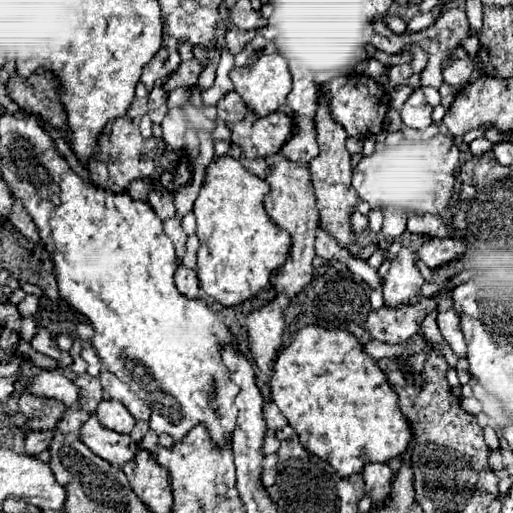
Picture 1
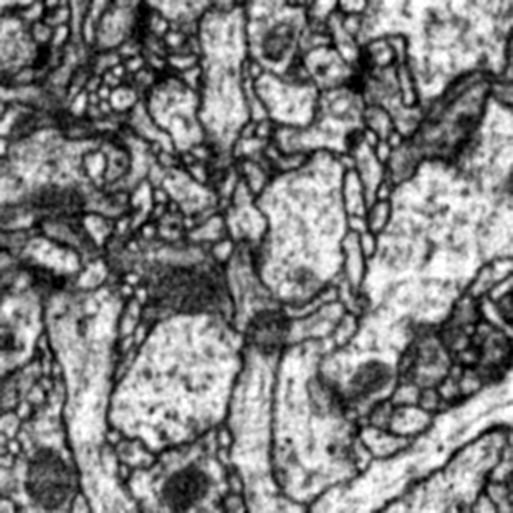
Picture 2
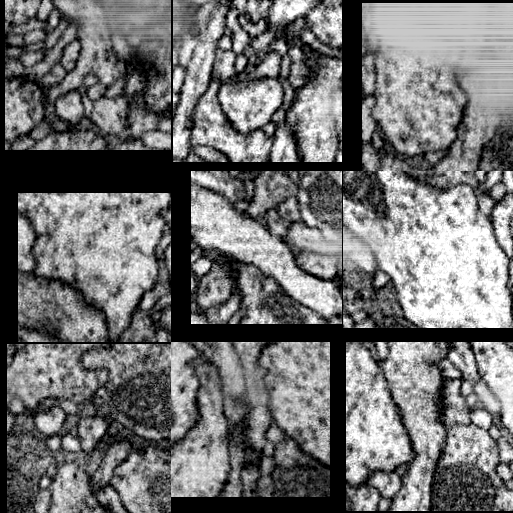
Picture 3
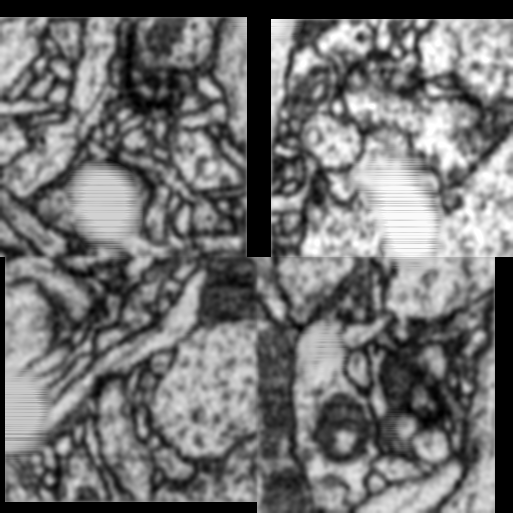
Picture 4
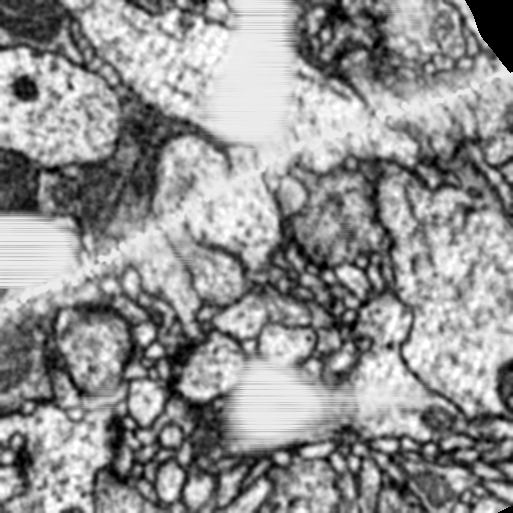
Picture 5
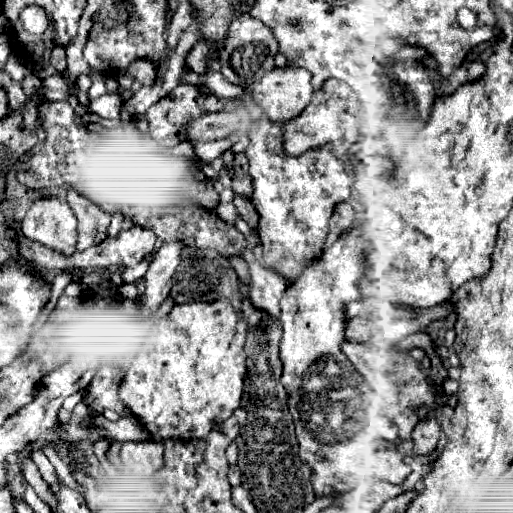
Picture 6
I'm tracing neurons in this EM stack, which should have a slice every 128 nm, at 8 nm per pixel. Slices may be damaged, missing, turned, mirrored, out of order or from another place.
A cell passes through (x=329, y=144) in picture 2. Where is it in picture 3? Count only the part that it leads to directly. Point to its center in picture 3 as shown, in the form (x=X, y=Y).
(x=211, y=128)

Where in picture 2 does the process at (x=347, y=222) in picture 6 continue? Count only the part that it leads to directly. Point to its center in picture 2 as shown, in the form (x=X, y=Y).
(x=353, y=188)

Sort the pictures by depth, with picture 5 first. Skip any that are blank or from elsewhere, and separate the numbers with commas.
5, 1, 3, 2, 4, 6

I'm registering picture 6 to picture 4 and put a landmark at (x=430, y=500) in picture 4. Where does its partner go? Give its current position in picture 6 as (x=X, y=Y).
(x=421, y=494)

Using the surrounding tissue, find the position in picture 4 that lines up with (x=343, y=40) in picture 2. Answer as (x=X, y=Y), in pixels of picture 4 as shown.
(x=380, y=84)

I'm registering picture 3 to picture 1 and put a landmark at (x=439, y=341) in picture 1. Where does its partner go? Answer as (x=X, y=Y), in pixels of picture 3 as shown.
(x=446, y=355)

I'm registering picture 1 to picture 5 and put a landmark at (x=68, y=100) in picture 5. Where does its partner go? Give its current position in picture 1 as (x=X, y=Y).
(x=318, y=407)

